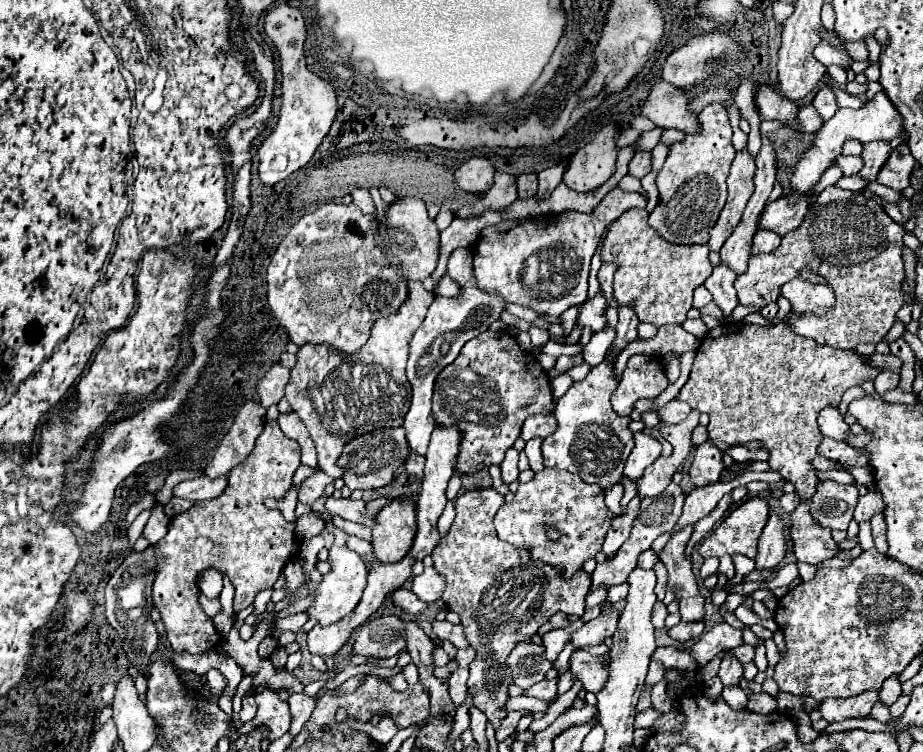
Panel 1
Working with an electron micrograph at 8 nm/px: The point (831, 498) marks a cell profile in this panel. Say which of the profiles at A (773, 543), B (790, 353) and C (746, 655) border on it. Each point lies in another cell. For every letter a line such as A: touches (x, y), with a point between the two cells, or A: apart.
A: apart
B: touches (811, 512)
C: apart

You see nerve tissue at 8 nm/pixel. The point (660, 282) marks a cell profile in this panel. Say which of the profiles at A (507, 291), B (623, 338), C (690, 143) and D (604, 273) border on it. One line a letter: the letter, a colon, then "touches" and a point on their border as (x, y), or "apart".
A: touches (615, 220)
B: touches (633, 309)
C: touches (666, 239)
D: touches (613, 274)

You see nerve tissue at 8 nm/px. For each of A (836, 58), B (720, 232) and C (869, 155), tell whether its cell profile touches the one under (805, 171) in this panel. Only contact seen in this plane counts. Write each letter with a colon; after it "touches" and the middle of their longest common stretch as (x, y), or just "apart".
A: apart
B: apart
C: touches (875, 140)

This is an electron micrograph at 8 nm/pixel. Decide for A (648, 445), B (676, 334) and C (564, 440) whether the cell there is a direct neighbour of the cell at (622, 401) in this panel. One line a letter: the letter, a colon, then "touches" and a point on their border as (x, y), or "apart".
A: apart
B: touches (634, 355)
C: touches (611, 404)

